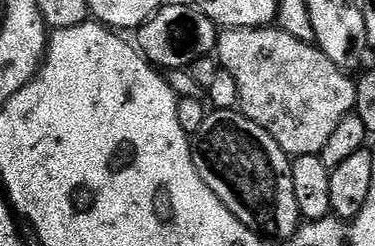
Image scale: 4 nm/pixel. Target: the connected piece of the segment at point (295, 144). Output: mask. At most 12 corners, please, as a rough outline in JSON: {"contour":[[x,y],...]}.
{"contour":[[278,26],[224,30],[238,110],[322,155],[356,80]]}

